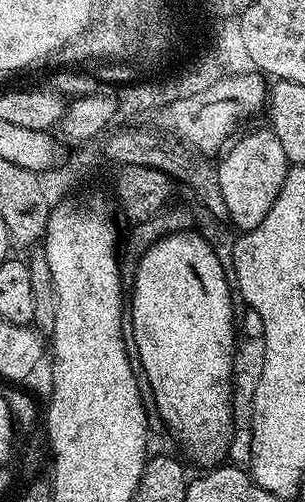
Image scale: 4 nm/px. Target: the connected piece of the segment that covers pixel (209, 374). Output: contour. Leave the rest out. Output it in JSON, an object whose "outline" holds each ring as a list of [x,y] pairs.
{"outline":[[[192,229],[173,231],[164,238],[157,240],[152,247],[145,250],[139,256],[140,264],[136,267],[136,276],[132,279],[132,291],[130,287],[130,343],[131,346],[138,349],[138,354],[142,357],[142,366],[146,369],[146,380],[150,381],[150,387],[154,393],[154,401],[158,405],[158,413],[162,417],[165,428],[174,438],[180,442],[180,447],[196,463],[201,463],[201,468],[211,469],[217,465],[223,464],[234,443],[234,436],[228,431],[228,364],[235,357],[235,349],[238,346],[238,323],[232,319],[232,299],[227,285],[227,279],[224,276],[222,267],[218,263],[218,257],[215,250],[208,243],[204,236]]]}

